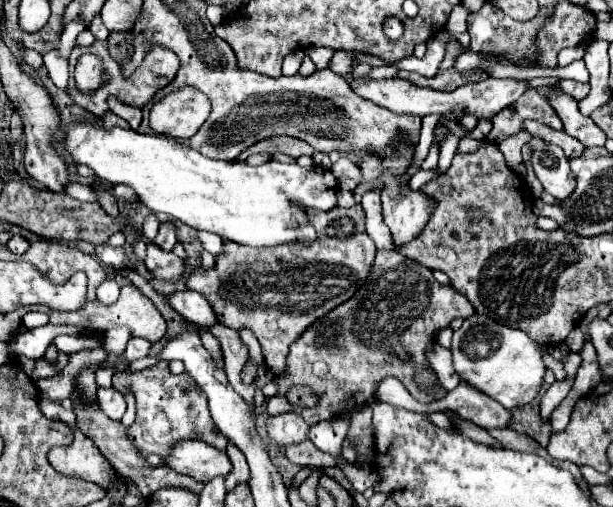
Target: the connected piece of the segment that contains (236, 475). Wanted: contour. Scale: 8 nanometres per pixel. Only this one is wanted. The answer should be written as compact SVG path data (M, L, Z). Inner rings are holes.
M229 441L229 459L233 461L233 469L231 469L229 477L225 477L227 491L231 491L239 483L249 481L249 467L247 467L245 455L241 453L241 449L237 449L237 445L233 445L233 441Z

